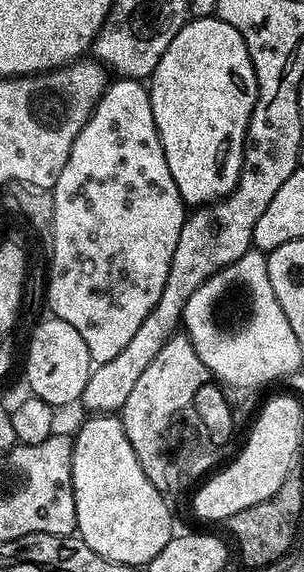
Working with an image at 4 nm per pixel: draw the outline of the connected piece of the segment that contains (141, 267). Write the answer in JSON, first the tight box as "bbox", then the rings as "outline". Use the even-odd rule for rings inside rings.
{"bbox":[49,77,187,364],"outline":[[[118,77],[105,87],[103,96],[95,108],[95,112],[83,124],[83,132],[75,136],[75,144],[71,144],[71,152],[67,156],[67,164],[59,172],[59,180],[51,191],[54,198],[53,259],[49,262],[49,306],[52,317],[63,320],[83,336],[83,344],[87,344],[90,363],[100,364],[115,360],[123,348],[127,348],[131,336],[139,332],[139,324],[147,320],[147,312],[159,304],[159,296],[163,296],[163,284],[167,284],[167,272],[171,272],[171,256],[175,256],[175,244],[179,244],[179,236],[183,232],[183,224],[187,217],[187,207],[179,196],[179,188],[175,188],[175,179],[171,176],[171,168],[167,168],[167,156],[163,156],[163,144],[159,140],[159,132],[155,128],[155,116],[151,112],[149,91],[144,81],[136,78]]]}

